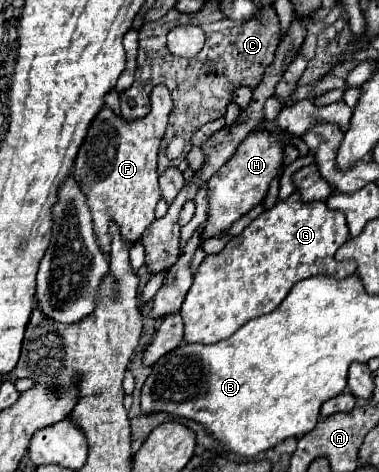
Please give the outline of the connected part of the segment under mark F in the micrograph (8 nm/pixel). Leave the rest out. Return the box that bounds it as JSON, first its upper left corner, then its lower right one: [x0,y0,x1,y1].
[74,86,172,256]

